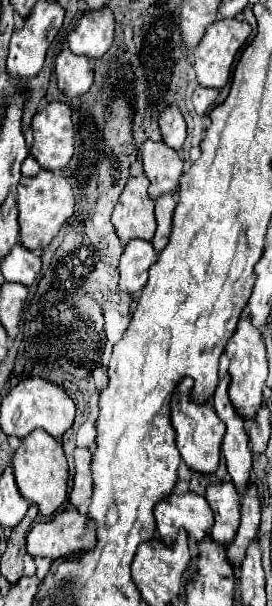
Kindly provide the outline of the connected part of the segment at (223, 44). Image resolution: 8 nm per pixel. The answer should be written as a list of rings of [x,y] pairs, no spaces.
[[[219,19],[215,23],[211,23],[203,35],[203,39],[199,41],[195,53],[193,53],[193,67],[197,73],[197,81],[203,87],[215,87],[221,89],[227,85],[229,81],[229,73],[231,73],[231,65],[235,61],[237,51],[241,49],[241,45],[247,41],[247,37],[251,35],[251,27],[245,21],[237,21],[237,19]]]

